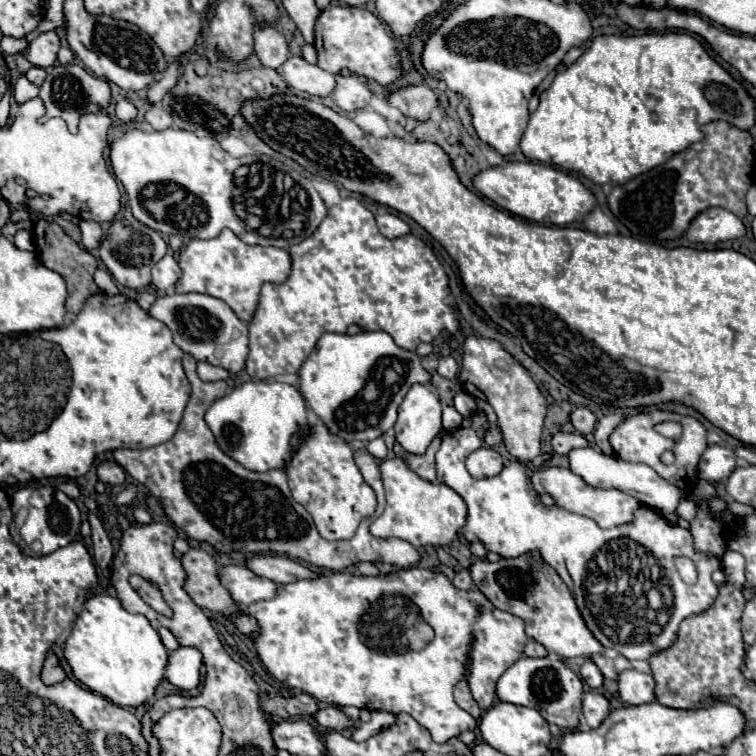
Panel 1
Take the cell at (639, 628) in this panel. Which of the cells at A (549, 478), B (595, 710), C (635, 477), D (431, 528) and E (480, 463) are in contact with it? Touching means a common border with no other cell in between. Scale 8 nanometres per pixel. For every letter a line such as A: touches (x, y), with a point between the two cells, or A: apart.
A: touches (594, 519)
B: apart
C: touches (654, 509)
D: touches (461, 498)
E: touches (480, 476)

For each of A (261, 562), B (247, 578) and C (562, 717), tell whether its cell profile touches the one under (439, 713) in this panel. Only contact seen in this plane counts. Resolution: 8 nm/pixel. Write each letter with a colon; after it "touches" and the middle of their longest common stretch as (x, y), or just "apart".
A: touches (299, 579)
B: touches (261, 599)
C: touches (502, 674)

